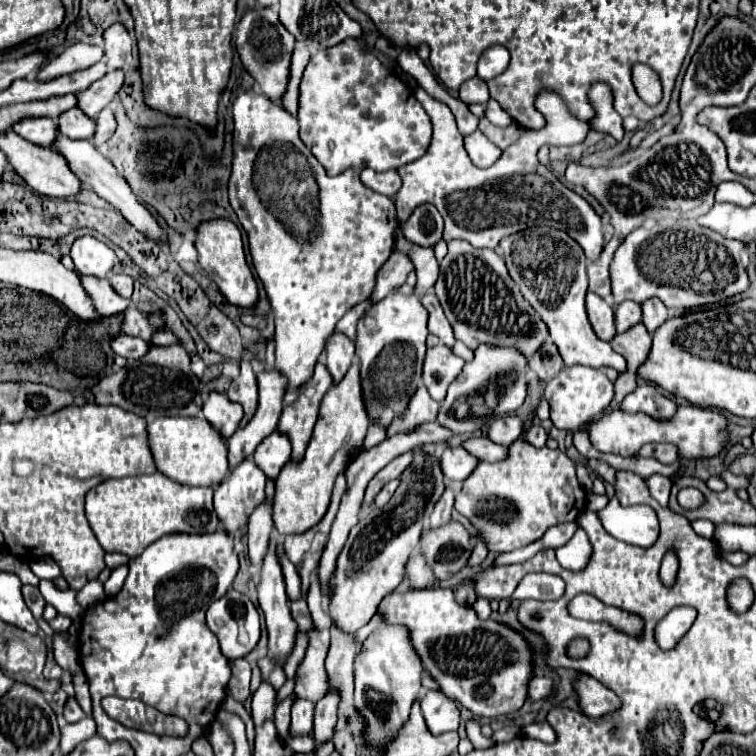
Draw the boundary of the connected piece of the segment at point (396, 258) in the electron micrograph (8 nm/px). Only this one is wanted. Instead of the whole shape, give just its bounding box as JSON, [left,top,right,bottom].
[370,251,414,303]

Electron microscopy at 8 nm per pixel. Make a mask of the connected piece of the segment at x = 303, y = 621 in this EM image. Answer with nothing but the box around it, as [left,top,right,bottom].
[292,601,312,631]

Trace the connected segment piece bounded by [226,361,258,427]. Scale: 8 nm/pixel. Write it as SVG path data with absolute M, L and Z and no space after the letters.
M250 361L240 363L240 375L232 381L232 385L226 391L228 399L234 403L240 403L244 407L244 419L240 427L246 427L246 423L254 417L256 405L258 405L258 387L256 387L256 375L252 373Z

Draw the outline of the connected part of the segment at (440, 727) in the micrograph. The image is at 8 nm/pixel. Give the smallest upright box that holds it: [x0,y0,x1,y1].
[422,691,460,735]

